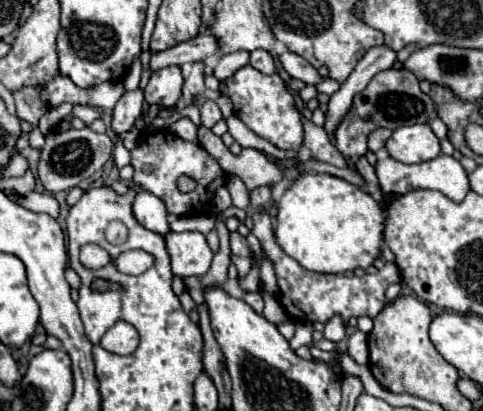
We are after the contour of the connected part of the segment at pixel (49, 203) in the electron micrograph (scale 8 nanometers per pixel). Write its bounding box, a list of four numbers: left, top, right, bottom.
[18,192,58,218]

